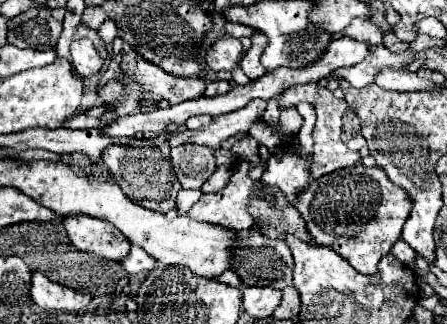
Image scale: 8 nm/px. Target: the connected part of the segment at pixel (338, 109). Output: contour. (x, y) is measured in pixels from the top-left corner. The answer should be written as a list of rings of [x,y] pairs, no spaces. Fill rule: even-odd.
[[[317,83],[311,85],[295,85],[295,89],[287,89],[287,93],[281,97],[281,107],[291,107],[297,105],[299,101],[307,101],[307,103],[315,103],[317,107],[317,123],[313,129],[313,141],[315,141],[315,161],[311,163],[311,179],[317,179],[325,173],[331,173],[335,169],[343,169],[343,167],[351,167],[355,165],[361,157],[355,151],[349,151],[343,141],[339,139],[341,133],[341,123],[343,123],[343,113],[347,109],[343,99],[333,97],[331,91],[327,91],[325,87],[319,87]]]

